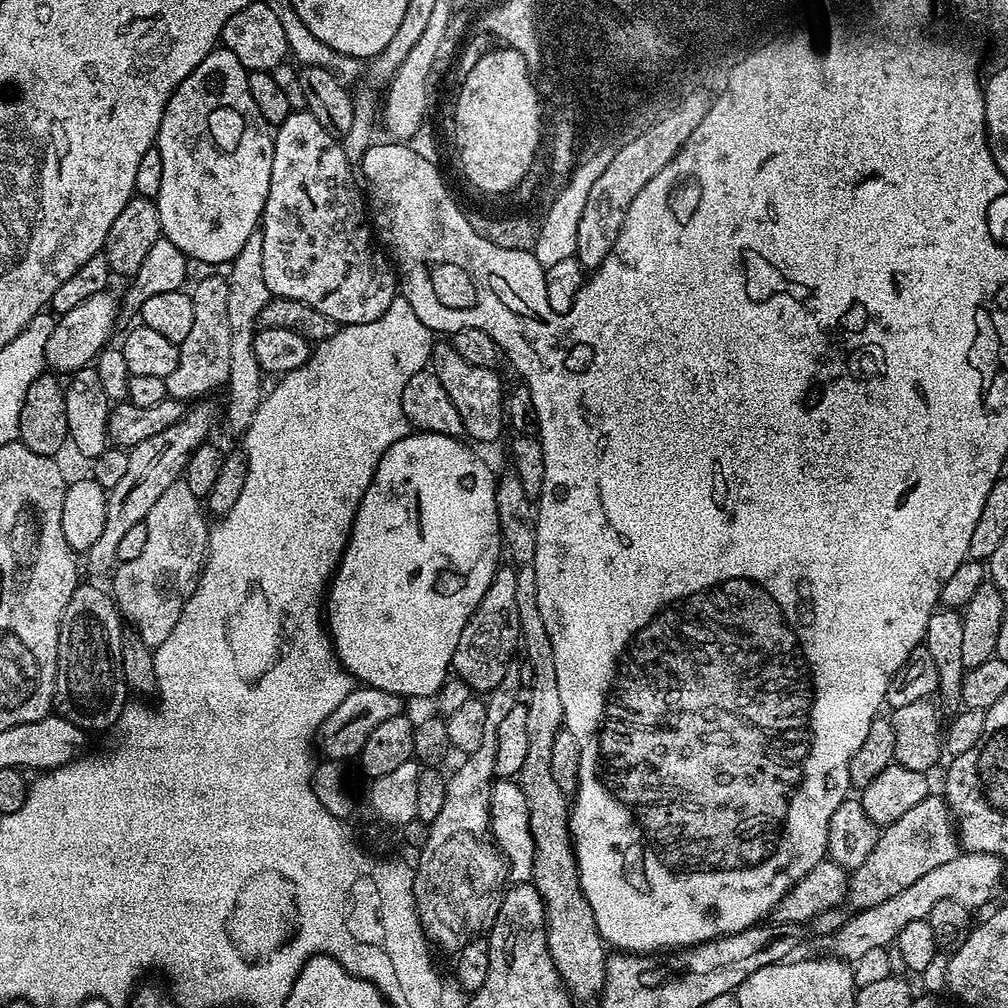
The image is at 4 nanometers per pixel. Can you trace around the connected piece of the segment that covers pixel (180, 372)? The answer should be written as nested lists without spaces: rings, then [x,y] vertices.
[[[216,276],[202,278],[191,287],[194,322],[190,326],[186,342],[179,344],[178,366],[174,374],[164,379],[169,397],[185,402],[196,402],[207,397],[208,384],[213,384],[217,390],[223,389],[230,378],[230,317],[226,310],[230,290],[227,279]]]

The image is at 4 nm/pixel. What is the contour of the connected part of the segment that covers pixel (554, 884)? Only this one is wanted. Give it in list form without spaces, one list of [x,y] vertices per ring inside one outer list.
[[[509,476],[497,481],[495,508],[498,510],[503,547],[512,551],[513,558],[517,560],[515,563],[519,565],[516,568],[516,581],[522,656],[524,652],[523,659],[534,669],[534,679],[526,689],[526,759],[522,762],[518,777],[522,794],[526,794],[526,810],[532,835],[530,883],[536,887],[544,903],[548,949],[560,980],[573,1000],[595,1001],[603,992],[604,979],[608,976],[606,945],[594,922],[594,910],[590,910],[590,902],[586,902],[584,897],[578,874],[576,851],[572,849],[572,831],[568,825],[570,800],[562,790],[558,790],[558,782],[554,782],[554,774],[550,774],[554,738],[558,738],[564,728],[564,711],[562,693],[558,691],[558,674],[554,670],[554,646],[550,646],[550,634],[546,634],[546,622],[542,622],[542,614],[538,610],[536,579],[531,565],[536,549],[534,506],[522,489],[521,480]]]

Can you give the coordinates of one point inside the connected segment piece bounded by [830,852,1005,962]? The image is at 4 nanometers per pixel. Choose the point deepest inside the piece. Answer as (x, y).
(972, 878)

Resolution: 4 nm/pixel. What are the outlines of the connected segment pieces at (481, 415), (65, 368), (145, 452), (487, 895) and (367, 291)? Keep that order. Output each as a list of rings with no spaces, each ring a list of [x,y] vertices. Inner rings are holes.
[[[437,343],[432,350],[430,370],[442,382],[446,394],[450,394],[450,402],[454,402],[454,410],[458,410],[458,418],[462,418],[464,436],[477,445],[488,444],[506,432],[506,415],[504,403],[506,388],[500,385],[500,380],[493,369],[482,366],[470,366],[470,362],[452,348],[451,343]]]
[[[105,290],[94,294],[94,298],[86,298],[79,306],[74,306],[65,316],[59,317],[52,328],[52,333],[47,333],[42,344],[42,356],[53,373],[73,374],[80,368],[87,368],[95,361],[96,357],[104,351],[108,340],[112,336],[112,327],[116,324],[116,310],[118,314],[118,300],[111,296],[111,291]]]
[[[200,402],[189,407],[184,417],[174,422],[174,426],[154,434],[154,438],[146,438],[146,442],[134,446],[128,452],[126,475],[119,480],[118,486],[114,486],[108,492],[106,526],[102,526],[102,534],[98,537],[98,542],[94,542],[94,546],[90,546],[86,554],[86,560],[94,571],[105,572],[105,574],[113,571],[122,537],[132,527],[144,523],[146,514],[150,514],[150,506],[154,506],[154,502],[162,498],[166,486],[181,479],[184,467],[188,465],[188,459],[192,457],[192,452],[211,437],[208,435],[212,432],[212,423],[215,420],[217,423],[218,412],[204,403],[208,402]]]
[[[513,662],[506,666],[506,674],[502,674],[502,682],[494,686],[494,690],[487,693],[484,705],[486,706],[486,726],[482,733],[482,742],[478,750],[467,753],[466,758],[456,768],[453,776],[447,777],[448,793],[446,802],[442,802],[442,810],[438,818],[428,825],[428,836],[423,840],[419,849],[420,861],[415,861],[414,871],[414,902],[420,925],[429,941],[441,944],[449,954],[459,952],[462,946],[470,941],[483,937],[489,931],[494,918],[500,909],[505,889],[500,888],[504,880],[504,860],[500,857],[497,841],[492,835],[492,786],[496,771],[494,770],[494,754],[496,753],[496,731],[498,725],[506,719],[506,713],[514,710],[514,706],[521,703],[522,689],[520,687],[520,664]]]
[[[306,110],[292,111],[274,132],[269,196],[258,227],[262,234],[262,278],[266,278],[272,295],[306,302],[306,306],[322,310],[326,318],[340,326],[382,318],[398,295],[397,273],[374,239],[366,200],[358,180],[356,185],[352,177],[352,168],[354,172],[353,161],[346,158],[343,143],[328,132],[314,114]]]

